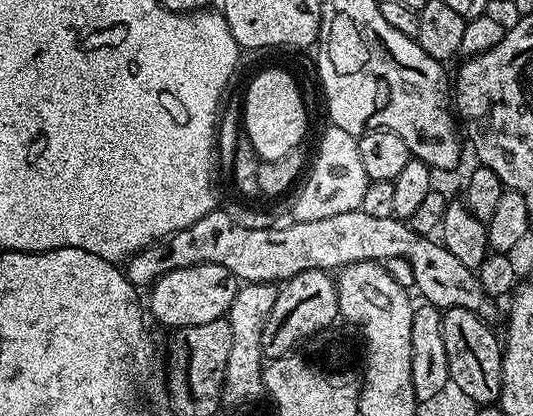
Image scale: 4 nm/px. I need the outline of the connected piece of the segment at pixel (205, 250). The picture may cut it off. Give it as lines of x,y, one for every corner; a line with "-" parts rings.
211,210
208,214
204,214
204,218
192,222
192,226
184,226
184,230
176,230
172,234
161,236
160,239
151,242
147,248
141,248
136,255
125,261
124,271
134,287
139,290
149,289
154,281
159,280
164,274
201,264
224,266
224,270
228,270
240,282
247,284
273,284
290,280
304,270
317,268
341,270
347,264
369,260
384,262
388,258
404,258
408,266
412,266
414,288
422,295
421,299
425,303
432,304
439,310
448,308
472,310
472,314
476,314
487,322
493,321
493,316
497,314
498,308
494,305
497,303
478,281
477,271
464,266
464,262
460,262
460,258
456,258
452,250
448,250
437,239
416,234
407,221
400,220
395,215
388,218
371,218
361,210
348,214
332,214
332,218
319,218
316,222
294,220
285,223
282,227
268,229
244,229
243,226
234,225
224,211

